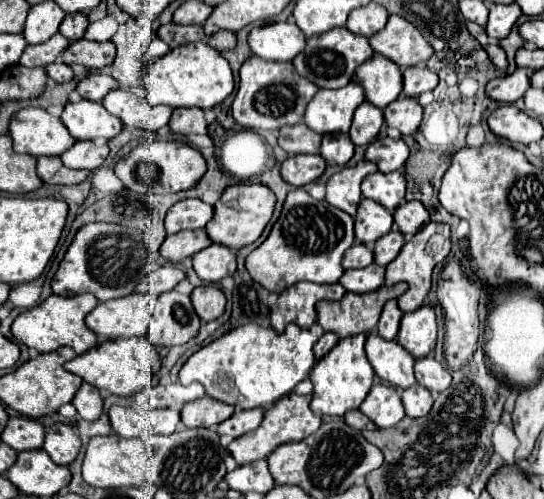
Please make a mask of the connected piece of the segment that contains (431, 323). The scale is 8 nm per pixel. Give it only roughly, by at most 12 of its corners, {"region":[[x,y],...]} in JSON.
{"region":[[432,306],[404,314],[396,340],[414,358],[434,350]]}

